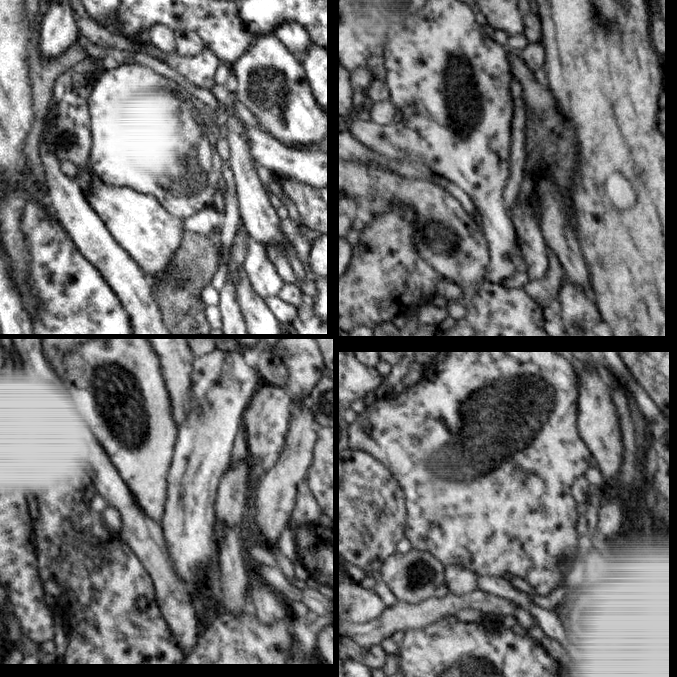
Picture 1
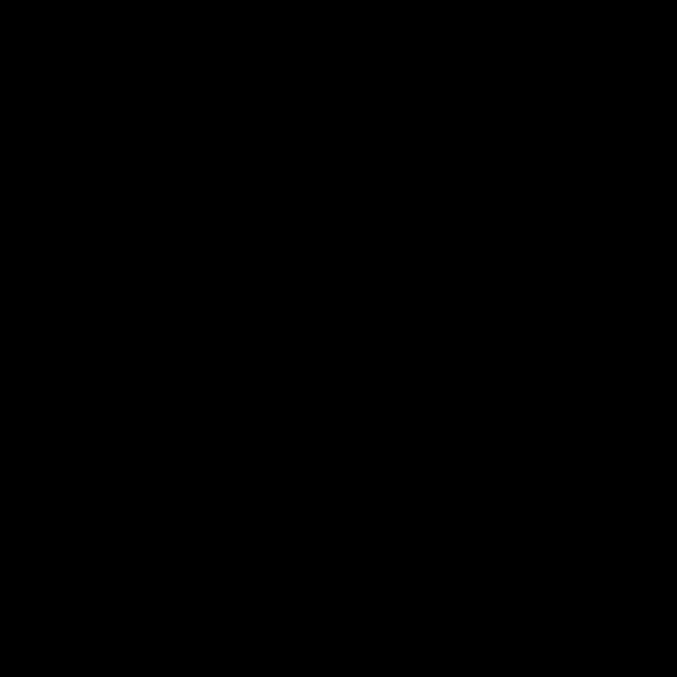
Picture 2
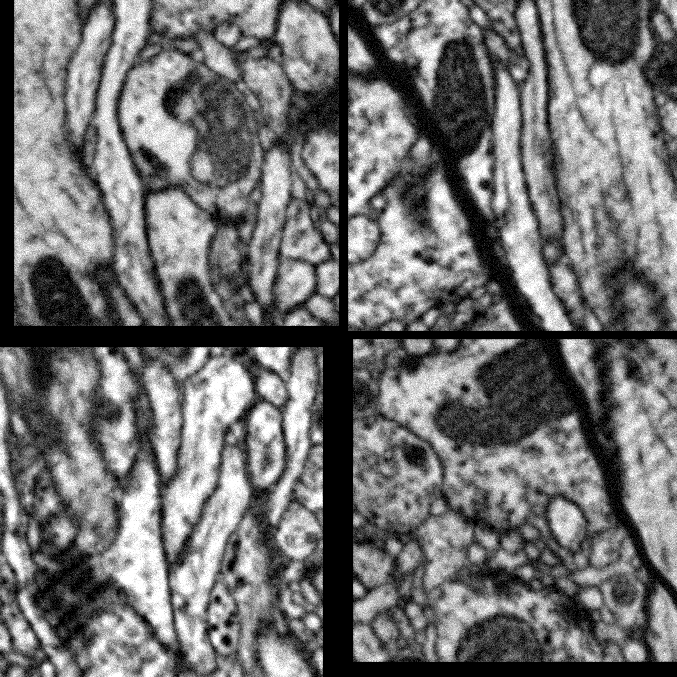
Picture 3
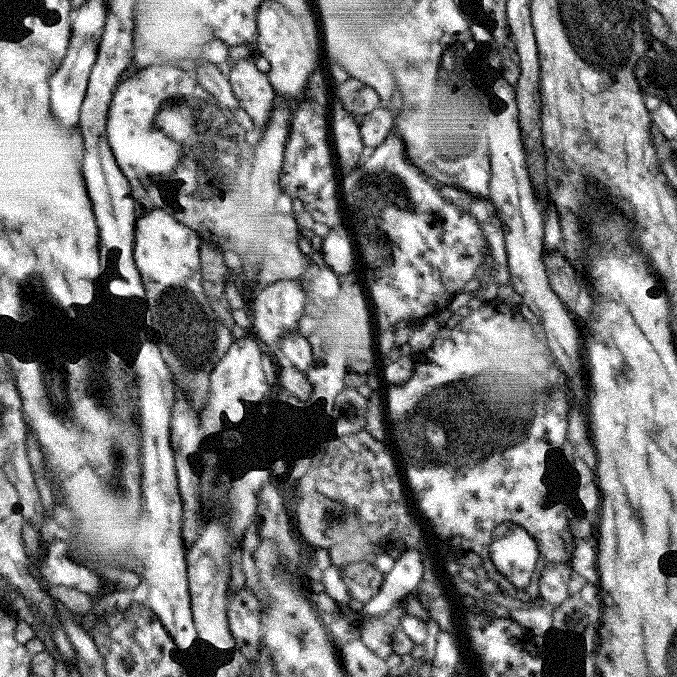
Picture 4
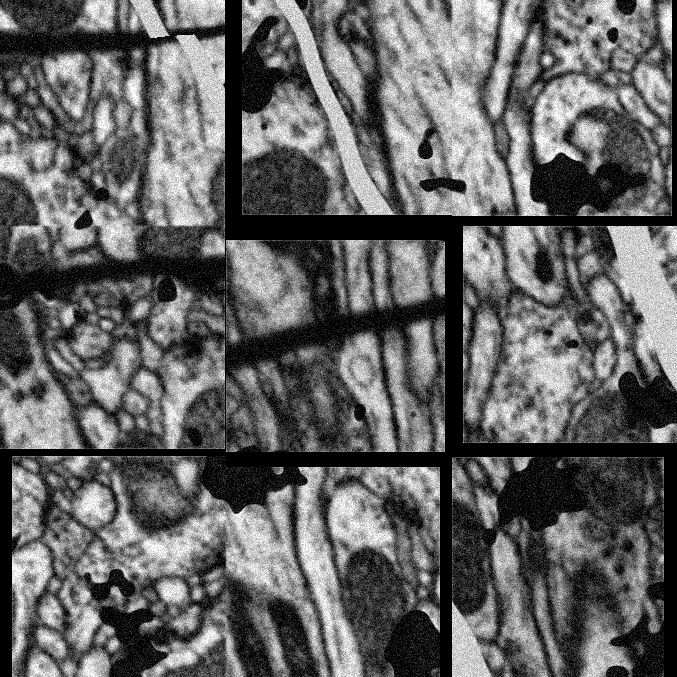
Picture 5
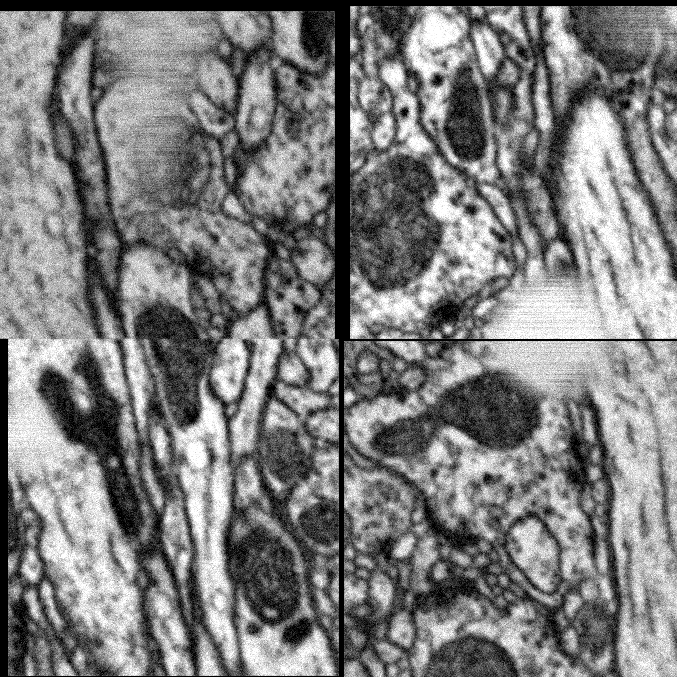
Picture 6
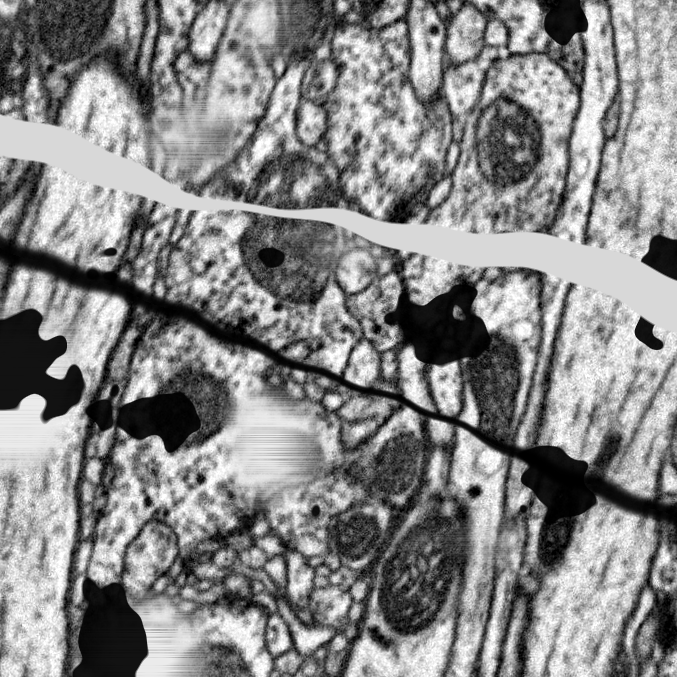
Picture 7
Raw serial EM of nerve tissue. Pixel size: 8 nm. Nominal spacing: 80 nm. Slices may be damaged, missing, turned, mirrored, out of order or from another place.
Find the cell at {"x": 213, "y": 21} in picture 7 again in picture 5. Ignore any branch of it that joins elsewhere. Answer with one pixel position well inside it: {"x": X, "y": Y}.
{"x": 519, "y": 637}

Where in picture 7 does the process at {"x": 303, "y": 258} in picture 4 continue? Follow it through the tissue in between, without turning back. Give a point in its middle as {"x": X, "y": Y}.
{"x": 513, "y": 162}

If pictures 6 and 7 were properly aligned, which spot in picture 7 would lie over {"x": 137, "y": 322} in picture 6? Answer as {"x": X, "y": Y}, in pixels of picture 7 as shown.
{"x": 523, "y": 344}

